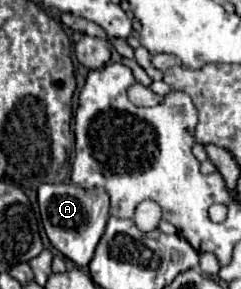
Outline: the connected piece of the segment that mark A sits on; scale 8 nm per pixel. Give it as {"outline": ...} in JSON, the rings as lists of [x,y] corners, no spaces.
{"outline":[[[73,183],[61,185],[41,185],[39,187],[39,209],[43,229],[51,241],[51,245],[61,251],[67,259],[71,259],[77,267],[85,269],[95,253],[95,247],[105,231],[109,219],[109,195],[101,189],[81,189]]]}

